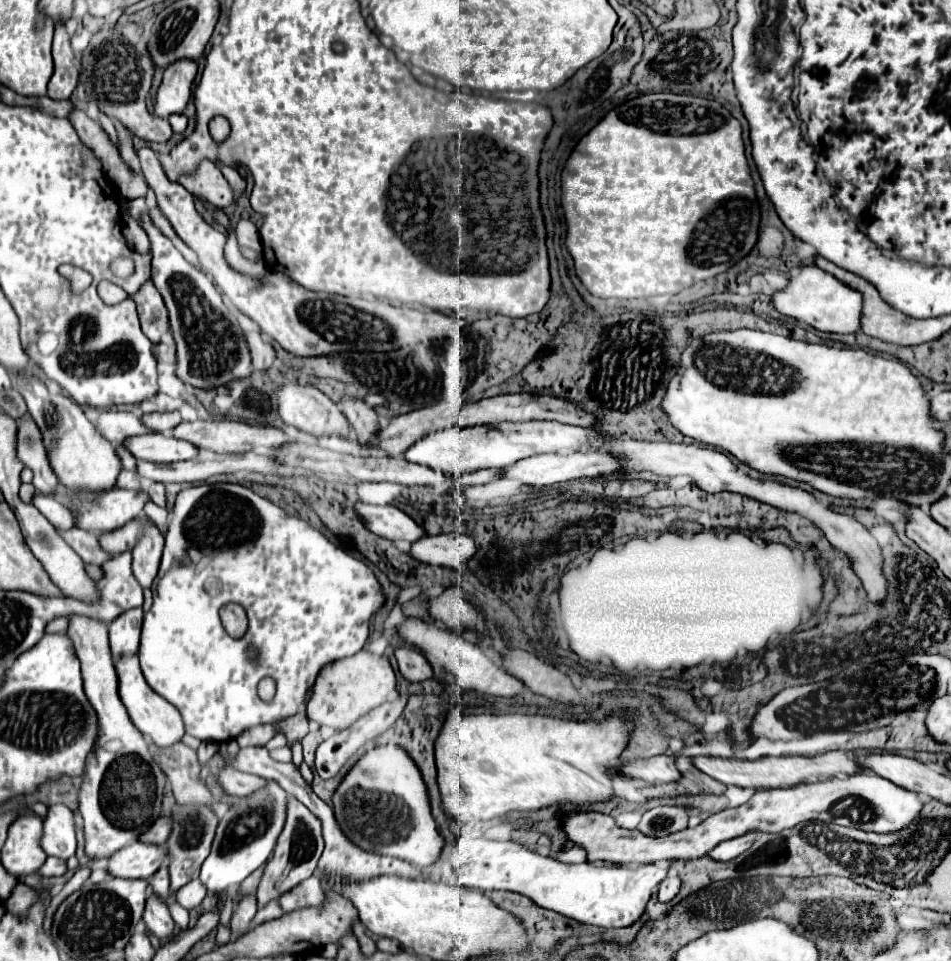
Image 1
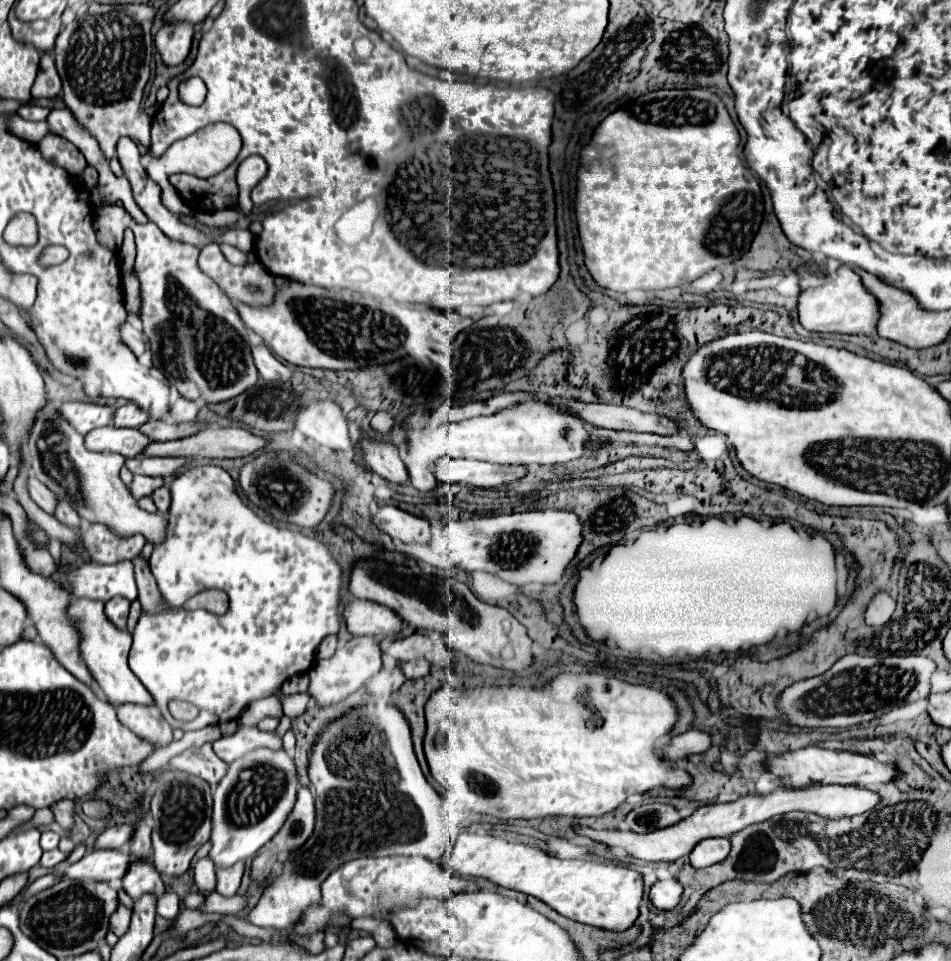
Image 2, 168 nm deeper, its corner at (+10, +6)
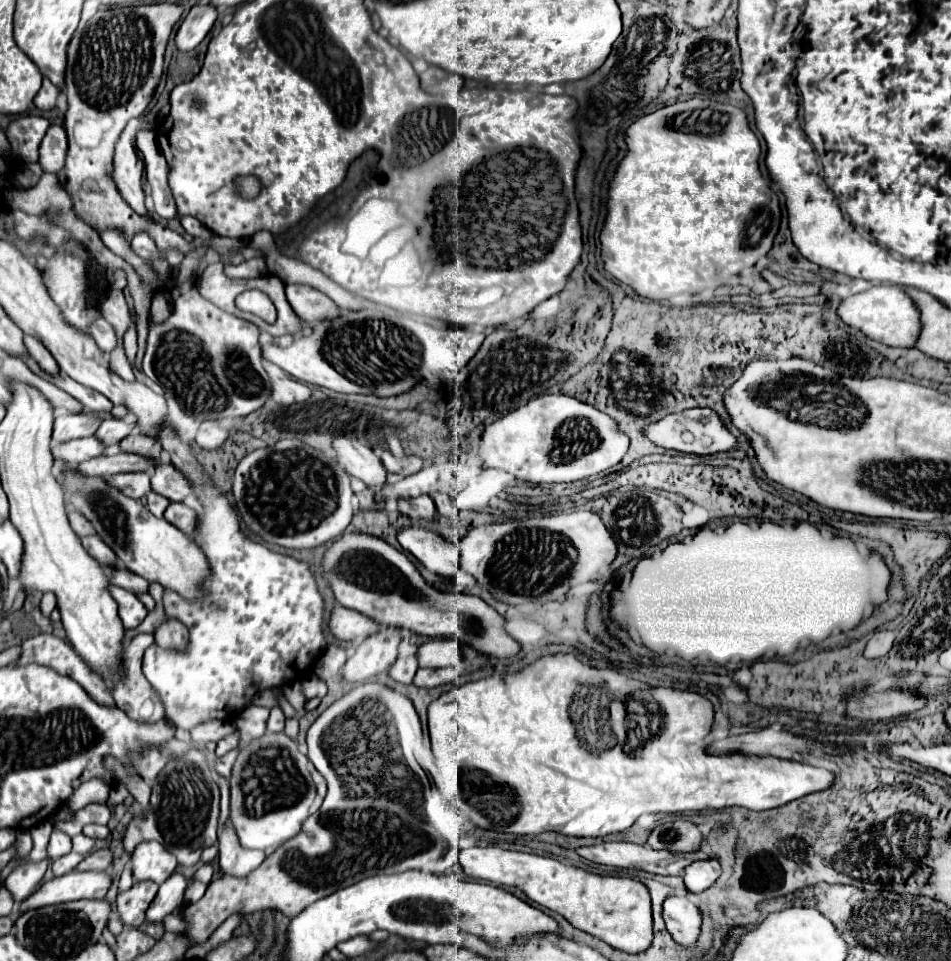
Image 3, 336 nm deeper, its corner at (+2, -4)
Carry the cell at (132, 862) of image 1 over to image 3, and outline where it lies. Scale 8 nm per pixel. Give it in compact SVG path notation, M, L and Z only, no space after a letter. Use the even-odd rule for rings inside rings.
M73 870L65 876L53 878L39 886L39 890L21 902L21 912L41 908L47 904L61 904L81 898L105 898L113 878L107 872L79 872Z

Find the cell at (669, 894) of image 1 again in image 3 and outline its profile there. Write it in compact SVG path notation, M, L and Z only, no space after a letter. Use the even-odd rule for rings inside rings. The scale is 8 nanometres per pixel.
M669 896L663 902L663 920L677 944L693 944L699 936L701 914L687 896Z

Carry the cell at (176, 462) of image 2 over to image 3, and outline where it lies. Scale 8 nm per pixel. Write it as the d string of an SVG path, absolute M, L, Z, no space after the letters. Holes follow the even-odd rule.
M131 472L131 474L115 474L109 478L109 482L113 482L113 486L117 486L123 494L131 496L131 498L141 498L149 492L151 488L151 476L149 472Z

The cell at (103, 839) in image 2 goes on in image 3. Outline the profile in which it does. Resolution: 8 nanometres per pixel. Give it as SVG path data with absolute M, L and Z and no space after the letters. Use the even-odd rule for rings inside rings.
M101 848L83 858L83 862L77 866L77 870L107 870L113 862L111 848Z

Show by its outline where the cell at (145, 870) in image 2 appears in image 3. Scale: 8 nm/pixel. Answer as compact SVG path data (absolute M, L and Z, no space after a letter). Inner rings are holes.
M147 840L133 850L131 872L137 882L153 880L161 884L165 882L165 878L169 878L169 874L175 872L175 868L177 868L177 860L159 842Z

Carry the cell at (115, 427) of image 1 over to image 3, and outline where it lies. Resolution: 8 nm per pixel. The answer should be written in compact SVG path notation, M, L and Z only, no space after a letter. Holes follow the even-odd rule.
M81 412L81 414L67 414L67 416L57 416L55 426L53 426L53 444L85 438L85 436L95 436L97 426L101 424L101 418L93 412Z

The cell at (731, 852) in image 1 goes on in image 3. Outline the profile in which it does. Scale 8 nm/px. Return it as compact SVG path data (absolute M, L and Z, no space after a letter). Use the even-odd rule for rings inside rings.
M717 858L697 860L685 868L685 886L691 892L707 890L721 876L721 862Z

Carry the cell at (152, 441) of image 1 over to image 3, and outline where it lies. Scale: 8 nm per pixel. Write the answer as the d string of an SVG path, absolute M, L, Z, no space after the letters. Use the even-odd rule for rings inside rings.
M95 436L53 446L53 458L59 458L59 460L71 462L71 464L79 464L89 458L99 458L101 454L107 454L107 446Z

